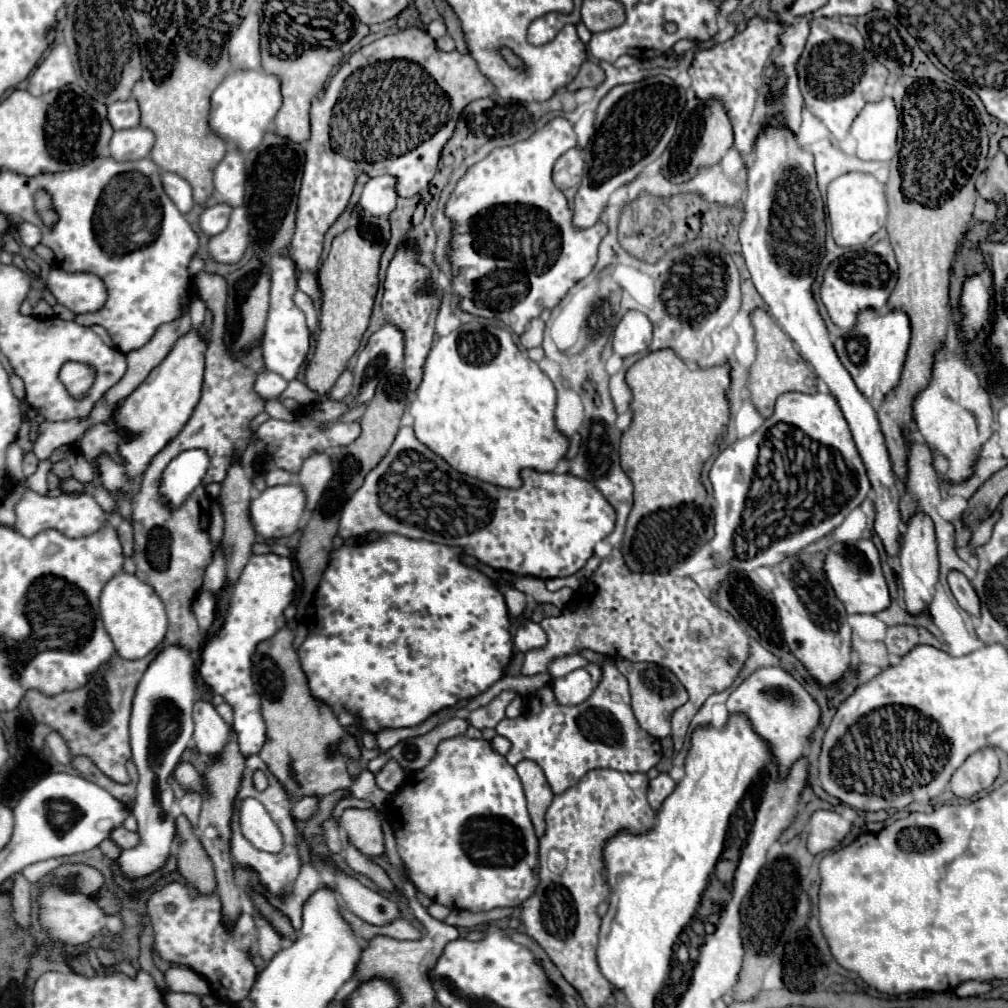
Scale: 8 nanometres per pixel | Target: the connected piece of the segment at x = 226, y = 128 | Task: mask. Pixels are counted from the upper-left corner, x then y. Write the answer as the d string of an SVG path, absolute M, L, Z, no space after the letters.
M237 70L231 72L211 94L209 128L227 144L237 146L241 152L251 152L263 140L263 134L273 122L279 106L281 86L275 76L269 76L263 70Z

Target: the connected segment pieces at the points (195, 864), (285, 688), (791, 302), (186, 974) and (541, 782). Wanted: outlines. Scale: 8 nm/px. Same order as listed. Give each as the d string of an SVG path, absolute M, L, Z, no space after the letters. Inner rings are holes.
M177 818L177 846L175 846L175 858L177 858L177 872L193 884L201 894L213 894L215 892L215 874L211 860L207 858L207 852L203 850L201 842L193 834L191 824L187 818Z
M281 628L273 638L259 642L253 654L253 676L261 694L261 712L267 726L267 738L259 756L285 790L295 798L311 794L323 798L337 788L351 788L345 760L331 756L345 728L337 722L333 708L311 694L307 676L299 666L299 656L293 650L293 632L289 628ZM291 772L295 772L297 778L291 778Z
M769 128L755 142L747 176L747 200L743 224L739 228L739 240L753 284L769 304L771 316L777 318L799 354L813 366L815 374L827 382L831 394L837 398L845 414L873 486L877 508L875 532L881 536L887 556L895 558L901 538L901 518L897 510L899 492L891 468L891 458L879 428L877 412L869 400L859 394L851 374L847 374L845 366L839 362L825 322L817 310L817 302L811 294L811 284L815 280L819 260L825 256L823 200L815 182L813 156L797 146L793 132L787 128Z
M171 966L165 972L165 982L171 992L193 992L193 994L209 994L209 982L195 974L195 970L187 966Z
M521 760L515 766L515 770L523 782L523 792L527 798L531 822L535 826L535 834L537 834L537 838L541 838L545 834L545 812L553 800L553 792L551 792L547 778L537 762Z

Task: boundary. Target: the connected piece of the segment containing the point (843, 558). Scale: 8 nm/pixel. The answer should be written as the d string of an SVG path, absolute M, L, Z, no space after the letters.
M859 540L857 544L833 544L827 550L825 574L831 582L837 598L845 604L847 614L877 614L889 606L889 590L881 570L879 550L871 540Z

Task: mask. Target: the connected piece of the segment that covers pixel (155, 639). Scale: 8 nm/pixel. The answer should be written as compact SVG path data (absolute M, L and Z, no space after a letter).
M127 572L113 576L105 584L101 592L101 618L107 634L115 644L115 650L127 660L145 658L163 642L167 632L165 604L157 596L157 592L151 586L147 586L147 582Z

